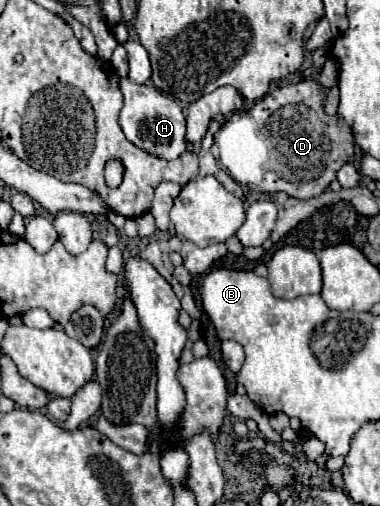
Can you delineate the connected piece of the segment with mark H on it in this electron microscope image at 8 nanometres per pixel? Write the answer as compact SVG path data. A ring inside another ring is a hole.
M121 79L121 91L125 97L125 105L119 115L121 129L125 137L137 145L139 149L159 157L159 159L177 159L187 151L187 139L185 139L185 115L183 109L171 95L158 91L153 85L137 85L129 79Z

